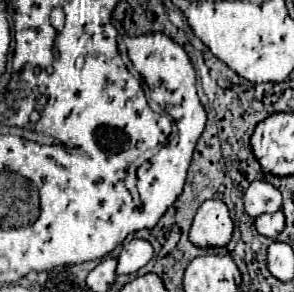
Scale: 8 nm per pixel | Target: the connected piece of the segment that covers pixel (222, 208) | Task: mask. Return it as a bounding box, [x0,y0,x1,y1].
[190,200,232,248]

